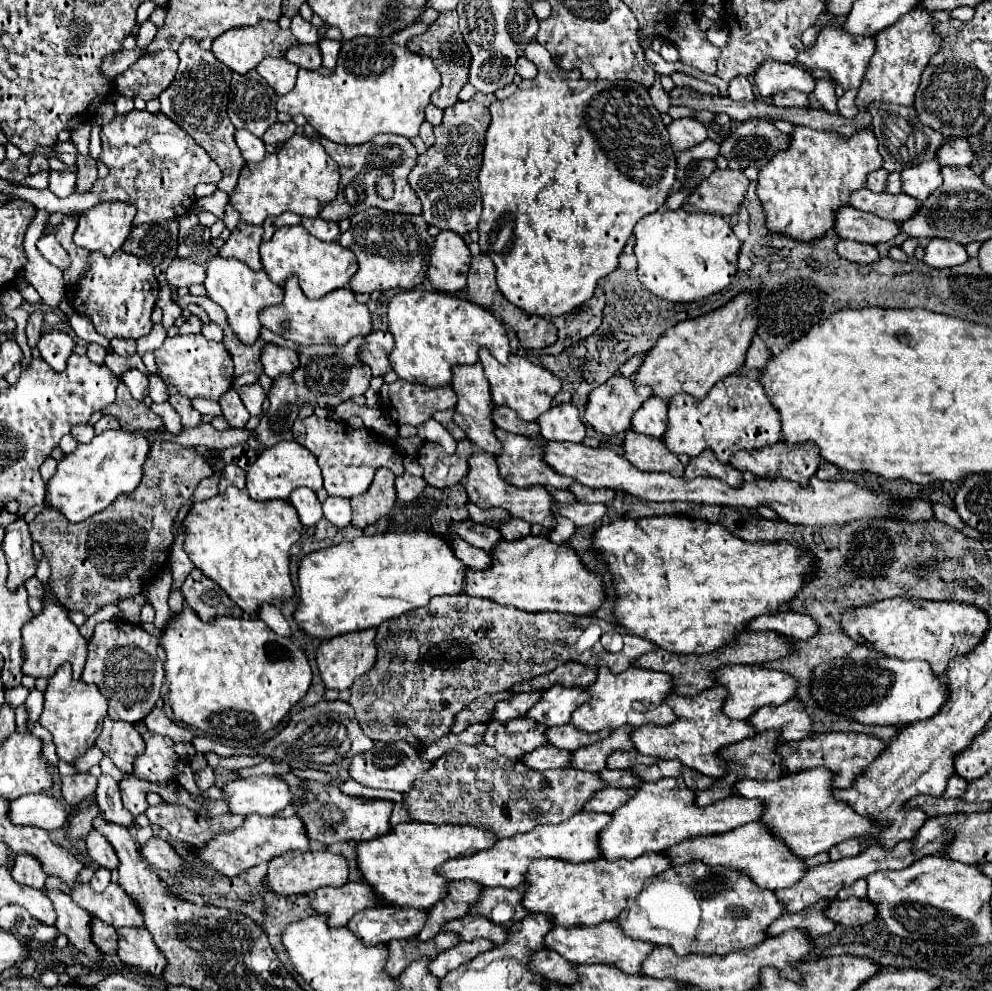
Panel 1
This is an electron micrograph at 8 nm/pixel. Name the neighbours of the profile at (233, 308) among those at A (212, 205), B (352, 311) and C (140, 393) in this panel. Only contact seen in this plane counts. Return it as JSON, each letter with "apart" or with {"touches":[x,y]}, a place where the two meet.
{"A":"apart","B":{"touches":[270,306]},"C":"apart"}

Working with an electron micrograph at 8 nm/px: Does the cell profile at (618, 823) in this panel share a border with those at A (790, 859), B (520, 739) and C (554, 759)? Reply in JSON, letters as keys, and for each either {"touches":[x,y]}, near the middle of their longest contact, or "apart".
{"A":{"touches":[711,835]},"B":"apart","C":"apart"}

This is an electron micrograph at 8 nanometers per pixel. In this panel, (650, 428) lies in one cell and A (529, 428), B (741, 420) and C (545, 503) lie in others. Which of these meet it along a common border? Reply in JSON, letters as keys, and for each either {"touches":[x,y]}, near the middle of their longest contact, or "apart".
{"A":"apart","B":{"touches":[667,419]},"C":"apart"}

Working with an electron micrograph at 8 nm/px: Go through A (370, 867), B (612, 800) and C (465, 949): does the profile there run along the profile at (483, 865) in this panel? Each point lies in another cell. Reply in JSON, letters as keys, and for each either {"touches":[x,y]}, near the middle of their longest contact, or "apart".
{"A":{"touches":[462,856]},"B":{"touches":[598,811]},"C":"apart"}

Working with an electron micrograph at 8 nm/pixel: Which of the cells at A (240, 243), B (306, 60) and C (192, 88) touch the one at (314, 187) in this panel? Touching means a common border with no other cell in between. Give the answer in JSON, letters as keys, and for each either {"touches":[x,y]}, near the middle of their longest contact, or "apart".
{"A":{"touches":[250,223]},"B":"apart","C":{"touches":[237,179]}}

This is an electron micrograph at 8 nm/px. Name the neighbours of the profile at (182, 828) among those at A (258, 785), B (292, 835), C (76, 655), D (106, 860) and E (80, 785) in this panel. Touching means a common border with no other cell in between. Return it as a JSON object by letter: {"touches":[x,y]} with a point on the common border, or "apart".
{"A":{"touches":[237,814]},"B":{"touches":[219,834]},"C":"apart","D":"apart","E":"apart"}

